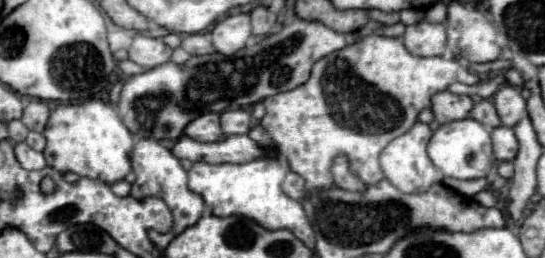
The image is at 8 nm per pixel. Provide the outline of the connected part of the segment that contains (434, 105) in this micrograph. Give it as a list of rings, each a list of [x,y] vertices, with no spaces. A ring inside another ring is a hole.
[[[436,92],[430,100],[430,110],[438,124],[448,124],[452,120],[468,118],[470,108],[474,106],[474,100],[470,96],[460,96],[452,92]]]

